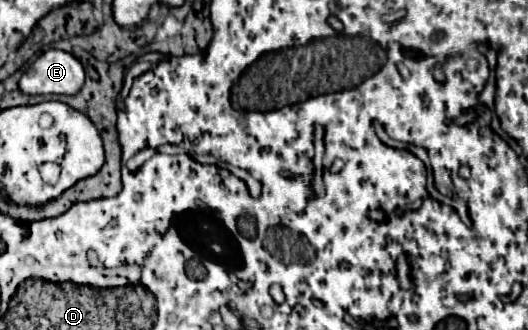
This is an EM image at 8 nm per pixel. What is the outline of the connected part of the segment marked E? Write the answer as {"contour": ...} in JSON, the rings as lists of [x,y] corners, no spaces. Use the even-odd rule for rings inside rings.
{"contour":[[[63,50],[43,52],[21,76],[19,88],[25,94],[77,94],[85,84],[81,62]]]}

